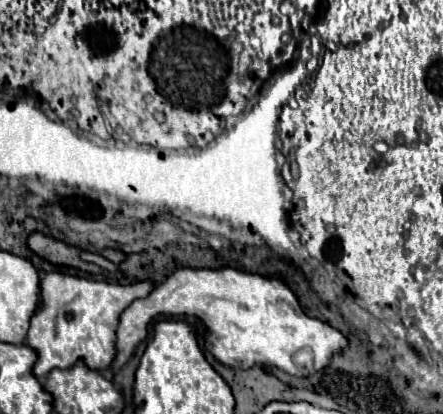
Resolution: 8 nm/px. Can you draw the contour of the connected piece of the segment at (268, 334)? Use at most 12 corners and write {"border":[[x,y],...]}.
{"border":[[181,268],[117,328],[119,370],[153,316],[197,316],[225,366],[311,376],[347,338],[277,278]]}

